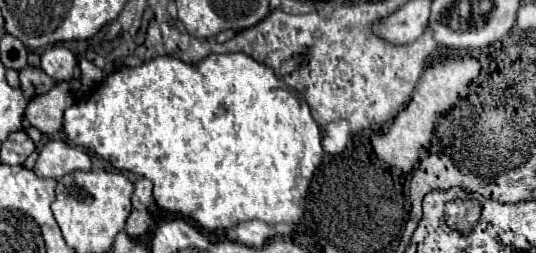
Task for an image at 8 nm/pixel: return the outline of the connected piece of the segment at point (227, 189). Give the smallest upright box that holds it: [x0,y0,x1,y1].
[63,53,323,229]

